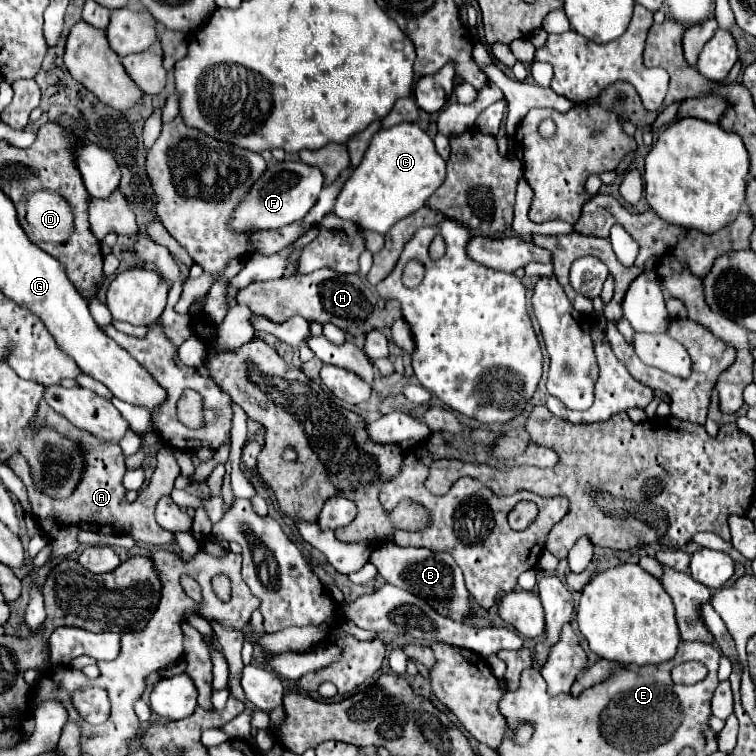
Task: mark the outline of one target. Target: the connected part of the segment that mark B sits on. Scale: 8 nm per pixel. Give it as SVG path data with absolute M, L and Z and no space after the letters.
M383 545L379 547L379 551L371 553L371 563L377 567L379 575L387 583L419 595L439 615L453 621L465 621L471 615L471 601L469 591L463 583L463 573L449 553L437 553L431 549L417 549L417 547Z

